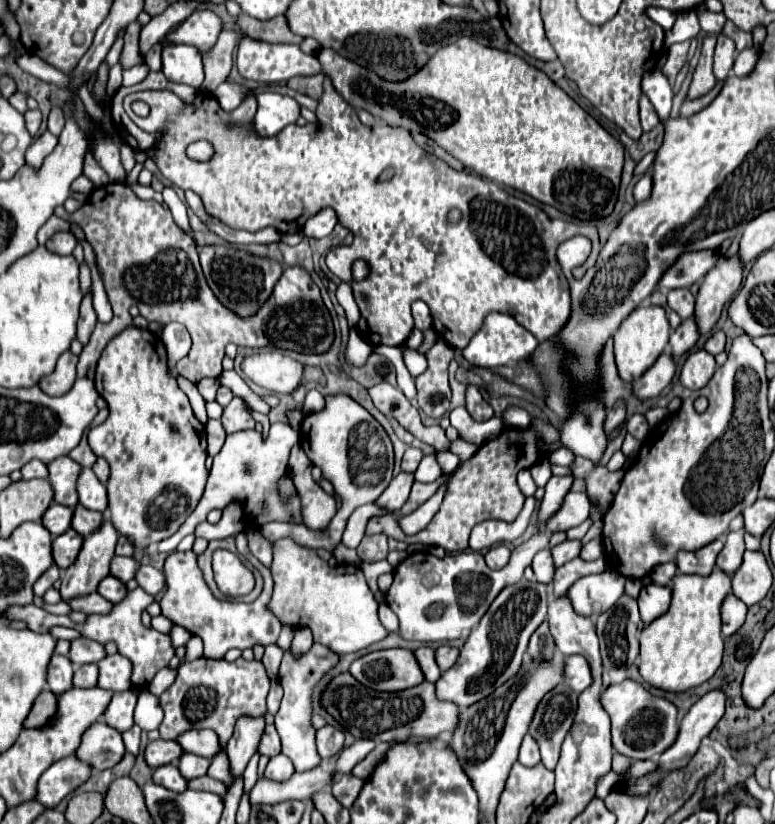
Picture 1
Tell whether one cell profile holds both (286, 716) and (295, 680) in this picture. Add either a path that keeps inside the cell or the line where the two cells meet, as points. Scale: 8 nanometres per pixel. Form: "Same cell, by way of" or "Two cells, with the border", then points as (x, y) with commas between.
Same cell, by way of (301, 700)

